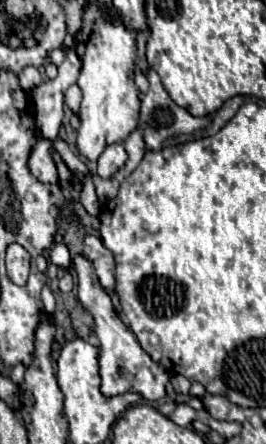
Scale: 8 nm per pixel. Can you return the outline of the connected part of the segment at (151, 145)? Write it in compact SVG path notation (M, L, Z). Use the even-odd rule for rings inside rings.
M146 69L146 77L150 81L150 89L142 97L142 109L140 109L140 121L138 121L138 127L140 127L144 143L146 143L146 151L160 151L162 147L176 147L176 145L182 145L182 143L190 143L190 141L212 137L214 133L220 131L220 127L224 127L234 117L234 113L238 111L240 103L244 103L244 99L246 99L246 97L234 97L234 99L230 99L222 107L222 111L218 111L218 115L192 117L186 109L178 107L170 99L170 95L164 91L164 87L160 83L160 77L152 69Z

